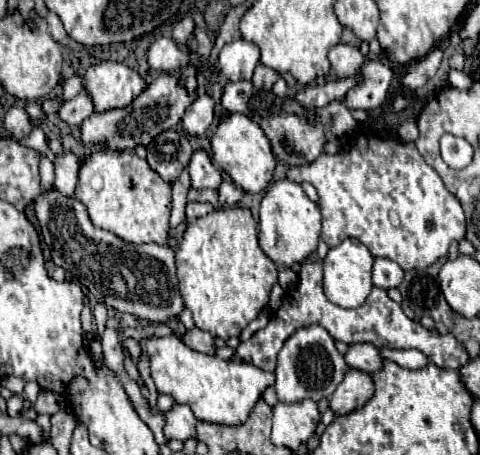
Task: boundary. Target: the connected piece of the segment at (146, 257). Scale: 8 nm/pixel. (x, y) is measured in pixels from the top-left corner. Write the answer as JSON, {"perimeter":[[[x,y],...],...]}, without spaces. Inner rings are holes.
{"perimeter":[[[56,187],[44,191],[34,201],[34,215],[38,219],[40,237],[50,249],[52,261],[56,267],[62,267],[68,271],[76,281],[80,281],[90,295],[96,297],[98,303],[104,303],[106,307],[112,307],[116,311],[132,313],[140,319],[146,319],[150,323],[170,323],[180,317],[184,303],[178,291],[178,279],[176,279],[176,267],[174,267],[174,247],[170,245],[156,245],[156,243],[144,243],[134,245],[120,237],[116,237],[110,231],[96,229],[88,217],[88,211],[82,201],[76,197],[68,197],[60,193]]]}

